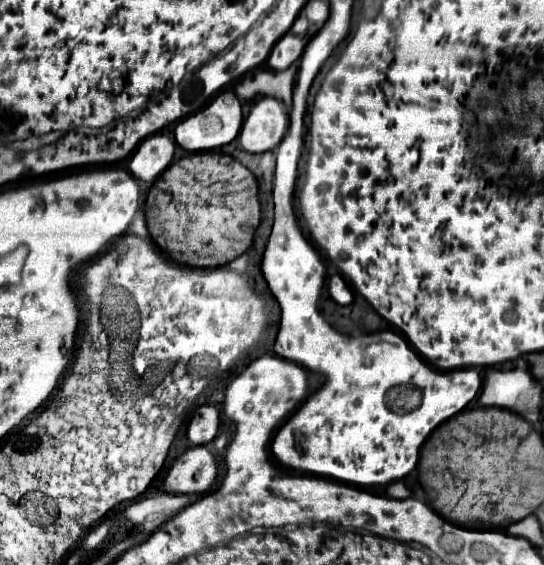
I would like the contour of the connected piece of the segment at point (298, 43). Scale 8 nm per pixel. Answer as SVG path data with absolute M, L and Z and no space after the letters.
M290 30L272 48L272 52L268 56L268 66L274 68L274 70L286 70L286 68L290 68L302 56L302 52L306 48L306 42L308 42L306 36L298 36L298 34L294 34Z

